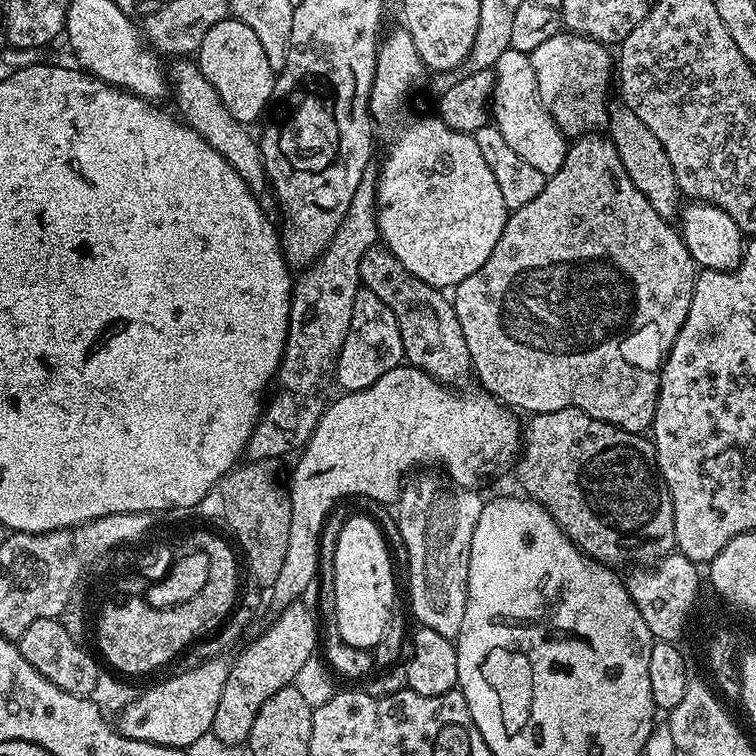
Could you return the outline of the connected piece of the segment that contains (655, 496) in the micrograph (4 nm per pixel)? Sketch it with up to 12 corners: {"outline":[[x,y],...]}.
{"outline":[[537,412],[523,495],[601,564],[676,547],[647,435]]}

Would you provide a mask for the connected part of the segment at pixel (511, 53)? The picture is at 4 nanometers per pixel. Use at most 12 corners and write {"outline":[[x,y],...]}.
{"outline":[[507,48],[490,112],[546,178],[569,141],[538,94],[531,55]]}

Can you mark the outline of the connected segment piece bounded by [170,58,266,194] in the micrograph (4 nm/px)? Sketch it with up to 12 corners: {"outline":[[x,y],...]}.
{"outline":[[195,59],[170,68],[184,123],[250,191],[266,177],[257,137],[226,110]]}

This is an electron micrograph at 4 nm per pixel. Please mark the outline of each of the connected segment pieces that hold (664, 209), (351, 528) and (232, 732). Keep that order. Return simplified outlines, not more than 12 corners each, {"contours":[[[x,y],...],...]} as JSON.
{"contours":[[[608,106],[606,135],[630,182],[663,220],[677,219],[674,166],[646,122]],[[368,516],[332,552],[342,642],[372,650],[396,598],[392,556]],[[304,602],[231,661],[211,732],[243,745],[318,648]]]}

